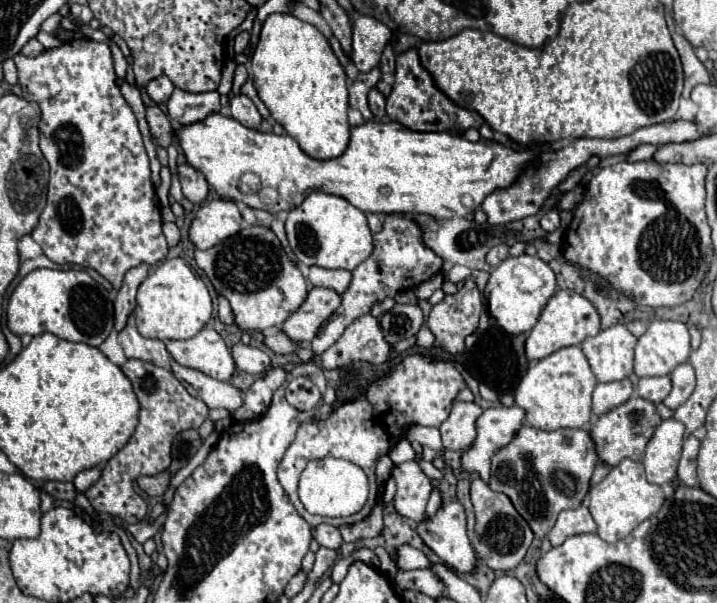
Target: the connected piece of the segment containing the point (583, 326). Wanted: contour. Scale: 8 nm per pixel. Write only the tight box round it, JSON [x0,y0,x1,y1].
[525,289,601,361]

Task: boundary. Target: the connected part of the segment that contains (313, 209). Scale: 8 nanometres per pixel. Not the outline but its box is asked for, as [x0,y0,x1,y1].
[285,191,373,271]

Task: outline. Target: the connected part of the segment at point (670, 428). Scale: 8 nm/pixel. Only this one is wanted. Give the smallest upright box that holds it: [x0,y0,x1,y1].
[643,419,685,485]

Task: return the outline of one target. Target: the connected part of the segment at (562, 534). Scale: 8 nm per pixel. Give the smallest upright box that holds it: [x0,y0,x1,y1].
[547,505,595,547]

